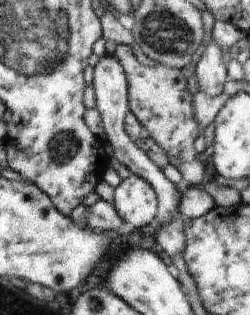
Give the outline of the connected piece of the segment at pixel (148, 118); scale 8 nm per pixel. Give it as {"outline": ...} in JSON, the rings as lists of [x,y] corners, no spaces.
{"outline":[[[118,45],[115,57],[124,65],[127,82],[130,84],[131,109],[140,124],[150,132],[152,140],[164,150],[169,163],[180,171],[190,187],[198,187],[204,176],[204,166],[196,158],[194,140],[198,136],[198,125],[194,113],[194,96],[188,91],[187,79],[180,69],[173,69],[163,64],[144,66],[132,53],[131,46]]]}

